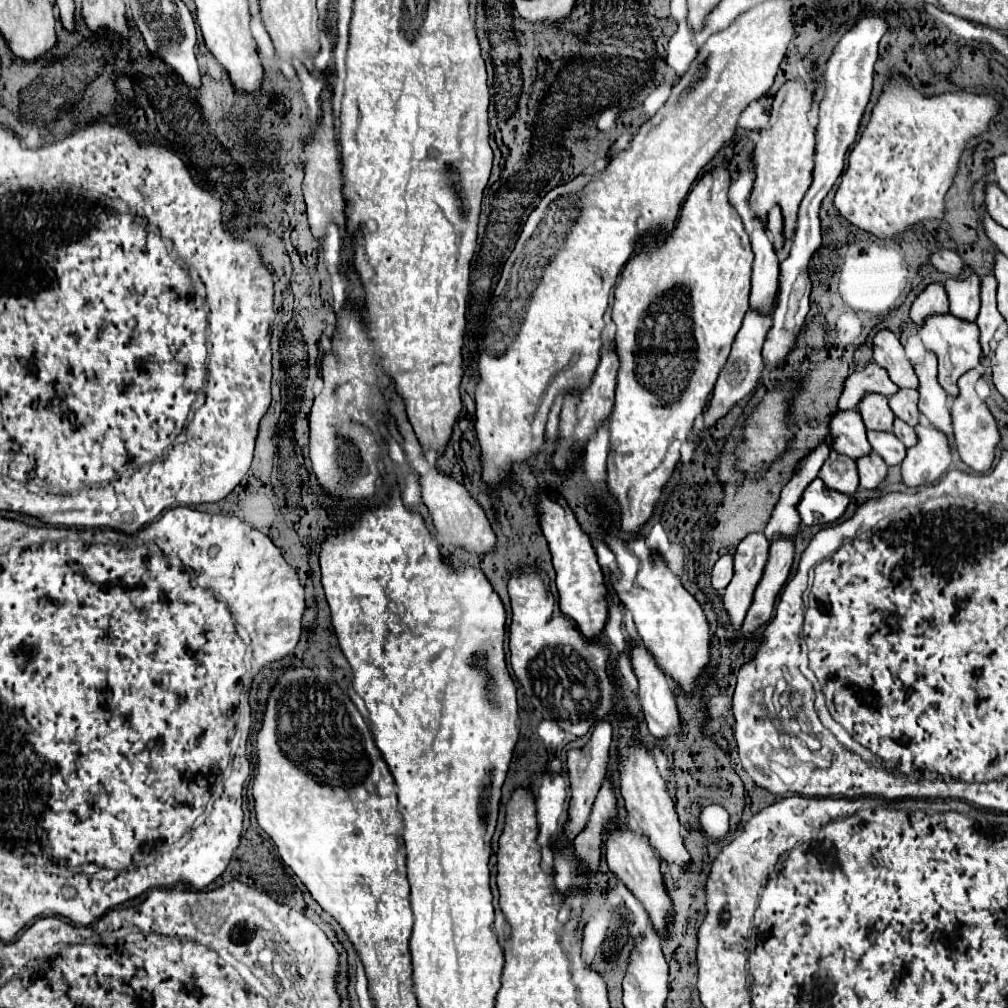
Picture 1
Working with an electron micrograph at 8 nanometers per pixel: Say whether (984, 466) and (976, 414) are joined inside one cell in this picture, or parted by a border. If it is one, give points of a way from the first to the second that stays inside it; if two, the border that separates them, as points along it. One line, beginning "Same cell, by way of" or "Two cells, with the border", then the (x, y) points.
Same cell, by way of (975, 440)

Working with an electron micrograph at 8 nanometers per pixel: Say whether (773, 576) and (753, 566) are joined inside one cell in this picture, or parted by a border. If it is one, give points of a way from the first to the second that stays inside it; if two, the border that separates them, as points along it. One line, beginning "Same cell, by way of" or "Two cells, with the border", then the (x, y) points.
Two cells, with the border (741, 631), (748, 608), (752, 605), (755, 589), (758, 587), (764, 573), (764, 568), (768, 563), (769, 541)

